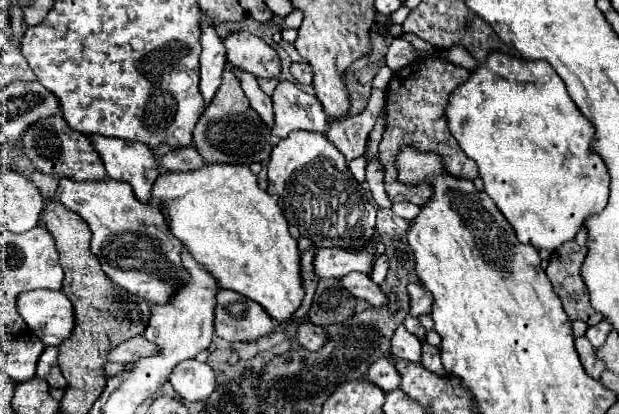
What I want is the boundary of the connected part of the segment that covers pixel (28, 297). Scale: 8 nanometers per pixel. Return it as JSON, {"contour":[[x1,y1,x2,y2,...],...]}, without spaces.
{"contour":[[31,290,17,298,17,310,45,346,59,346,75,328,73,304,61,290]]}

